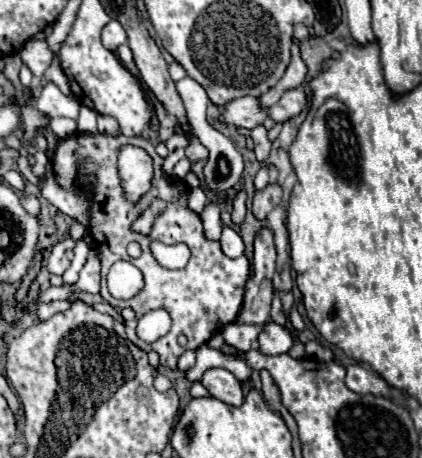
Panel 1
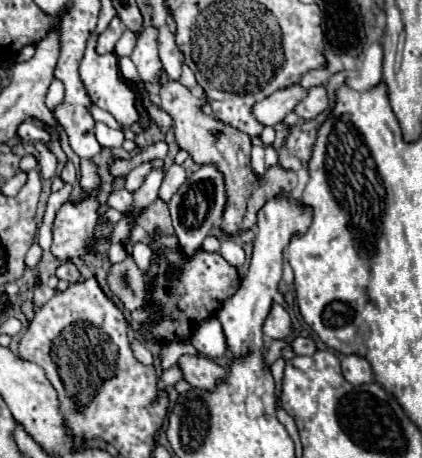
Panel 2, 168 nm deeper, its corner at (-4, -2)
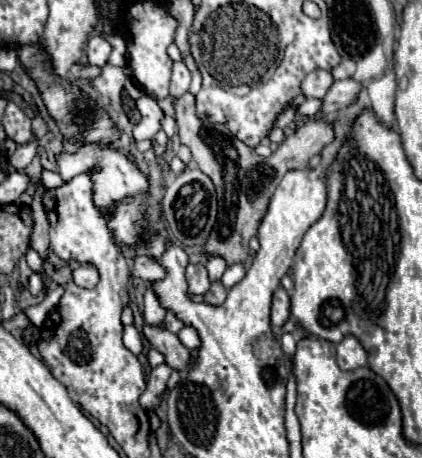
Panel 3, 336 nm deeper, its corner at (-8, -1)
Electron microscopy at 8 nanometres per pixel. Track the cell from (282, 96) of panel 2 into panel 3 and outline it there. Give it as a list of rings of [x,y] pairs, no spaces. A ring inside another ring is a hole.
[[[316,69],[312,73],[306,75],[306,79],[302,81],[302,93],[306,97],[318,97],[322,99],[324,93],[328,93],[328,89],[332,87],[334,83],[334,77],[330,71],[324,71],[324,69]]]

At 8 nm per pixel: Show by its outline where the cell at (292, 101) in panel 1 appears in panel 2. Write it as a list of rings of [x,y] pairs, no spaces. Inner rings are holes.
[[[314,86],[308,88],[306,98],[302,98],[294,112],[300,120],[312,120],[314,116],[318,116],[320,112],[324,112],[328,108],[328,98],[326,98],[326,88],[324,86]]]

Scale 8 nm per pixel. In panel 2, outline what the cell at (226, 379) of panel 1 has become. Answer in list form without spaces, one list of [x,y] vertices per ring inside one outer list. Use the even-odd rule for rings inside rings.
[[[182,356],[178,366],[184,372],[184,380],[204,392],[216,390],[218,380],[226,380],[226,376],[228,376],[228,372],[222,366],[218,366],[214,360],[210,360],[206,356],[198,356],[198,358]]]

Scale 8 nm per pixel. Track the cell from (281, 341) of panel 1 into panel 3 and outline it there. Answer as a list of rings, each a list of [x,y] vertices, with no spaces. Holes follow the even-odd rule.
[[[278,287],[272,295],[272,325],[282,327],[290,317],[290,295],[284,287]]]

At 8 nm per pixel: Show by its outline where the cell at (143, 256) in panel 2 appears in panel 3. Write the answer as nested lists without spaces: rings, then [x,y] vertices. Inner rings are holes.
[[[148,289],[144,295],[144,319],[146,319],[146,323],[160,325],[164,321],[164,315],[166,315],[166,311],[160,307],[156,295]]]

